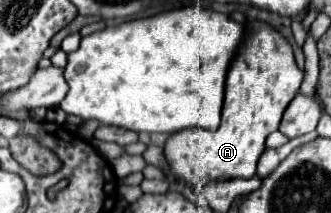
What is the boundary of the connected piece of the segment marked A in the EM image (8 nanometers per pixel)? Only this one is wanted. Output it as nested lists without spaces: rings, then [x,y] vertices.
[[[249,24],[245,44],[229,70],[221,126],[215,132],[181,130],[171,134],[163,148],[169,174],[193,192],[201,192],[211,182],[253,178],[257,174],[259,156],[265,150],[265,140],[279,128],[281,116],[291,98],[299,92],[301,82],[303,70],[295,64],[289,42],[267,24]]]

